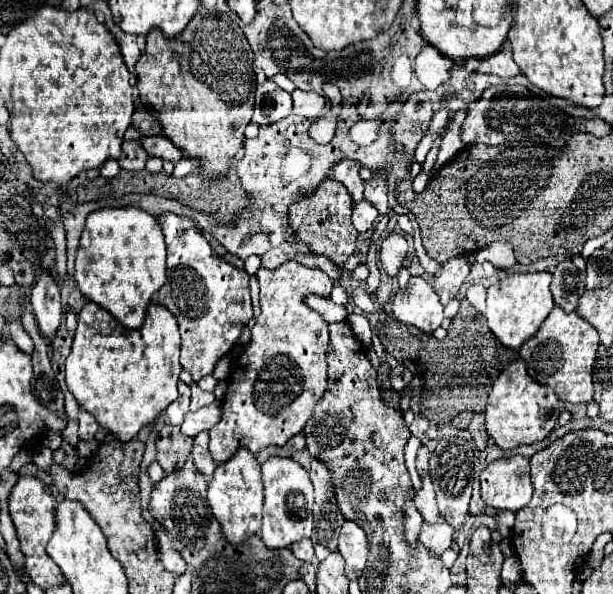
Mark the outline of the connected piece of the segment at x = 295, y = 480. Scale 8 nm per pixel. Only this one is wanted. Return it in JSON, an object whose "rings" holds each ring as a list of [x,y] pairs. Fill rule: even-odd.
{"rings":[[[269,457],[263,465],[265,505],[263,505],[263,527],[261,539],[269,549],[289,547],[291,543],[311,537],[313,533],[313,483],[307,469],[287,457]]]}

